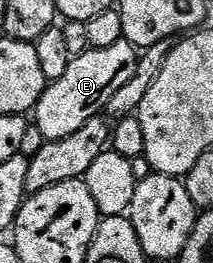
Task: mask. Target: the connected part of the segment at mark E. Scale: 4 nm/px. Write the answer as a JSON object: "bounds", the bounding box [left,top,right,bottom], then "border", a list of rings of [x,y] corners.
{"bounds":[34,38,141,140],"border":[[[122,38],[110,49],[93,47],[86,53],[75,56],[72,64],[62,73],[62,77],[51,80],[45,87],[42,97],[34,108],[34,126],[42,129],[45,140],[70,137],[70,133],[78,133],[86,121],[101,114],[107,108],[108,102],[136,75],[141,52]]]}

